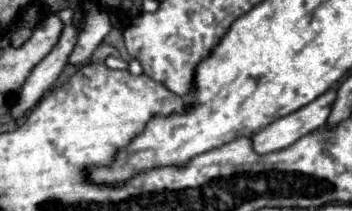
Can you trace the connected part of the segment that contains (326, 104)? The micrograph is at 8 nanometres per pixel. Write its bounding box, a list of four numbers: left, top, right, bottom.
[252,90,336,154]

